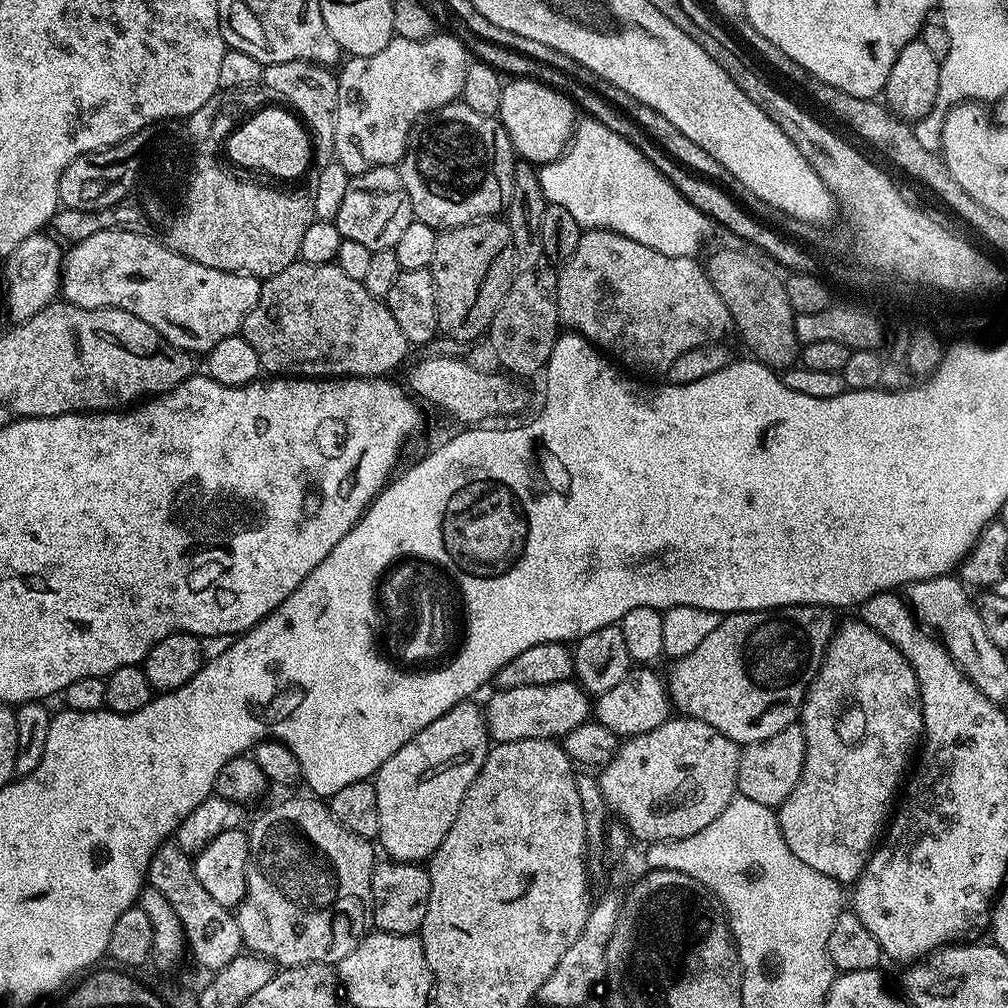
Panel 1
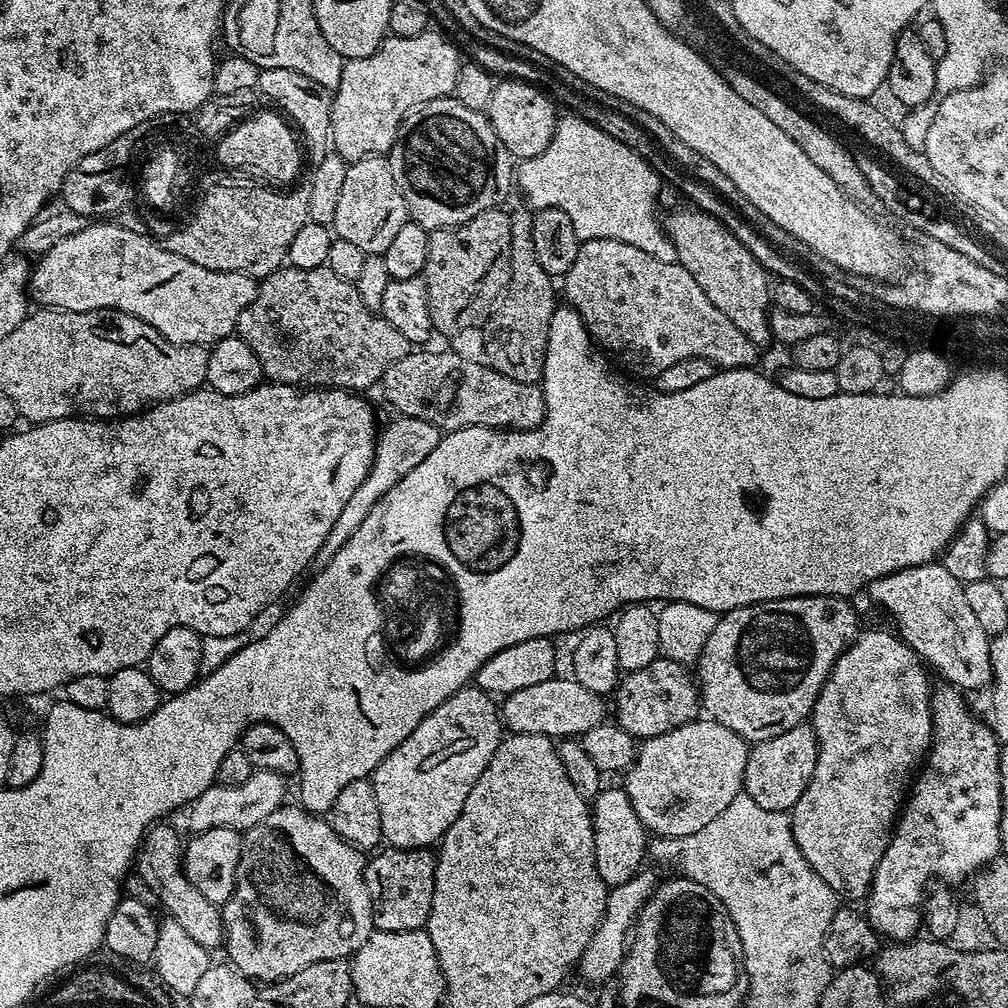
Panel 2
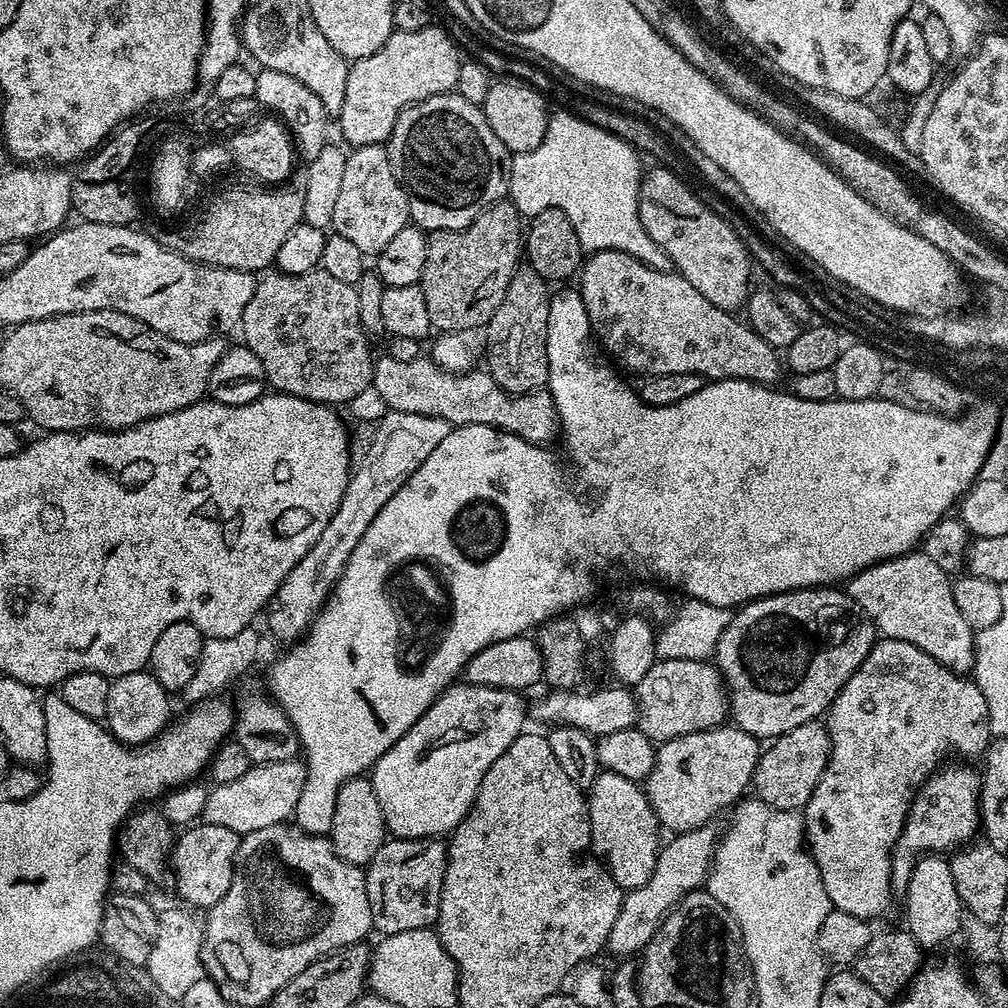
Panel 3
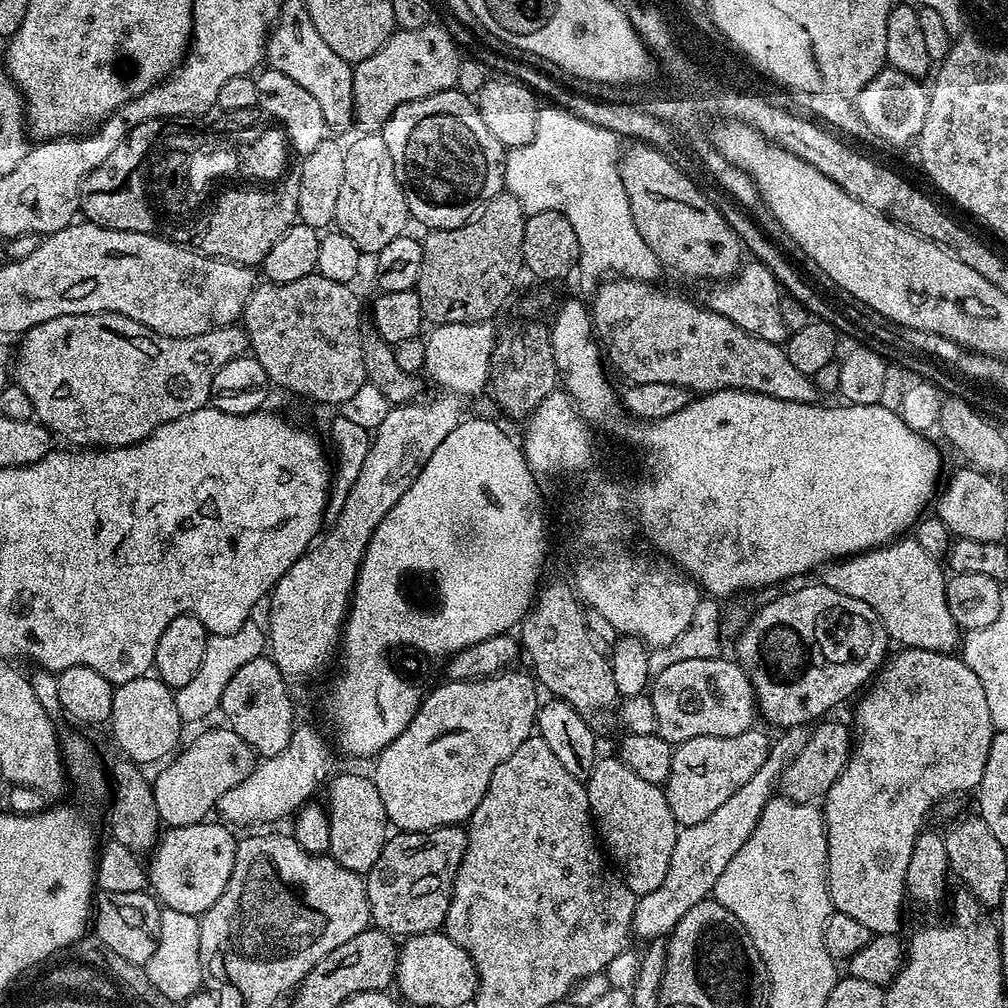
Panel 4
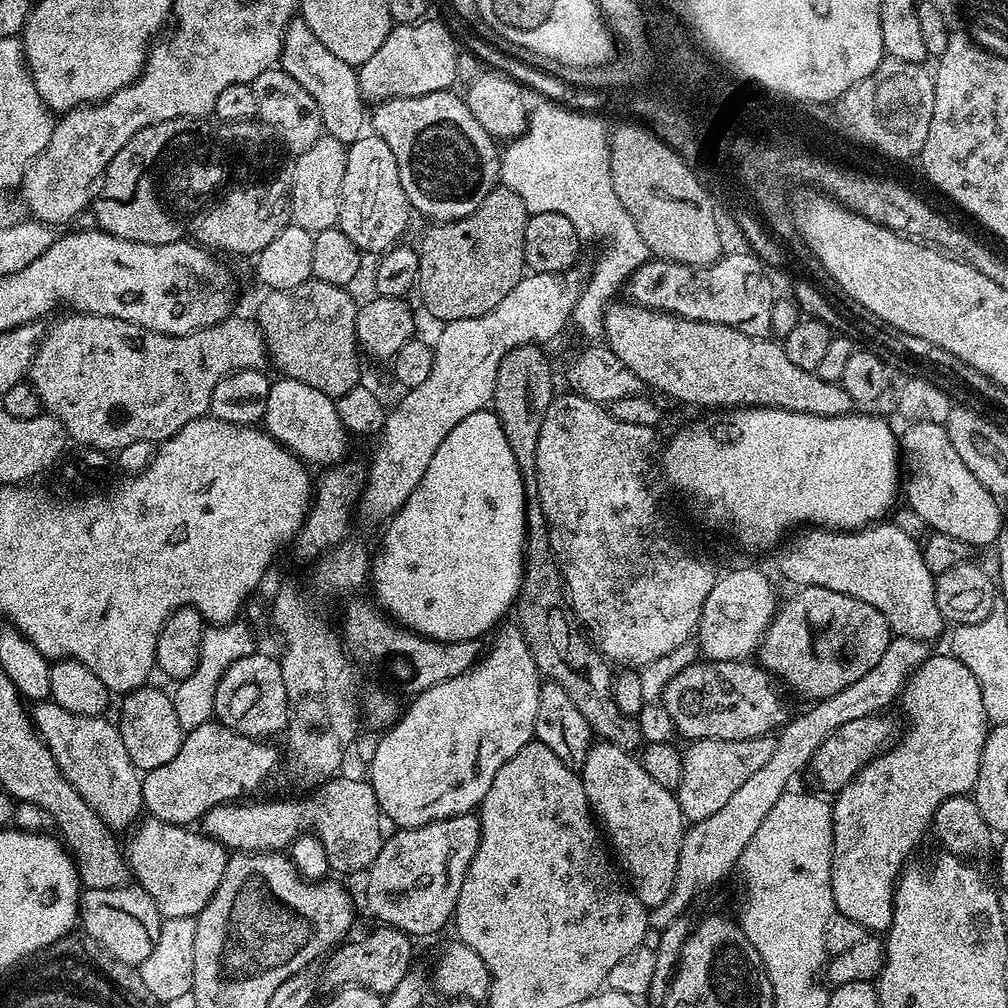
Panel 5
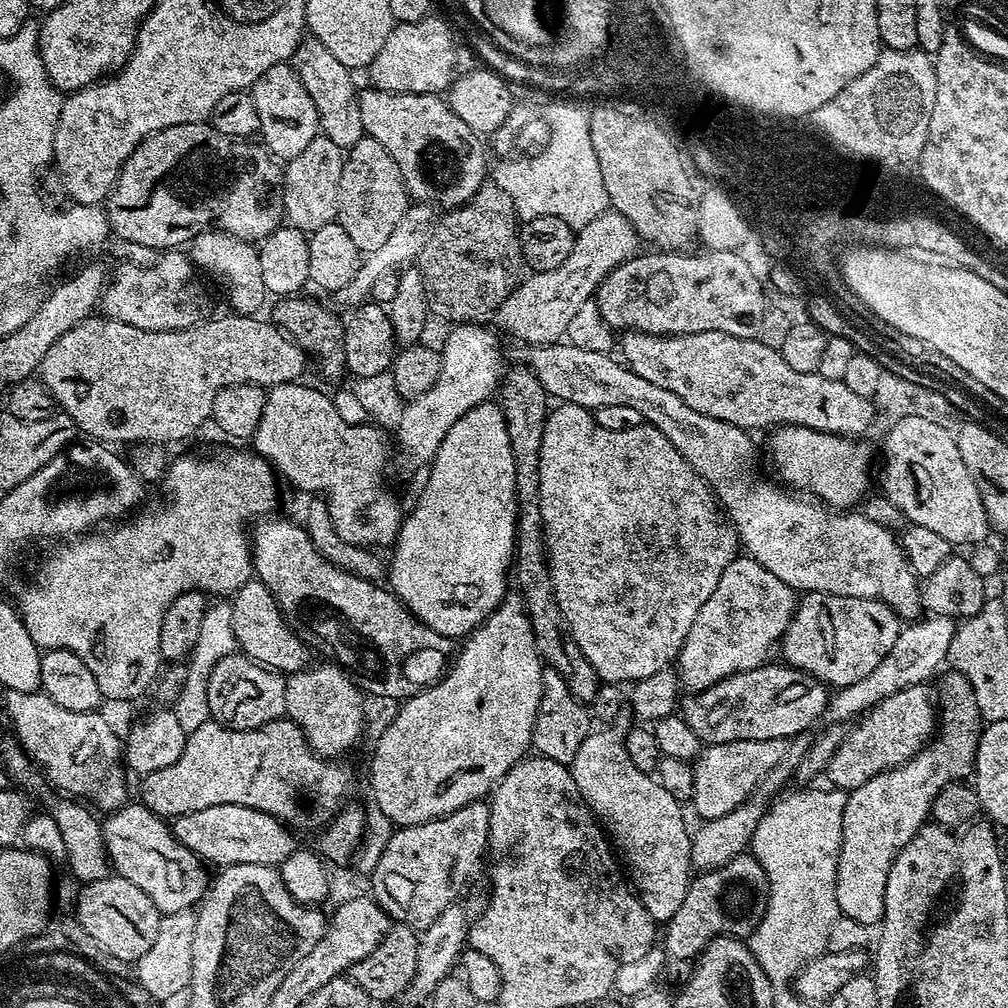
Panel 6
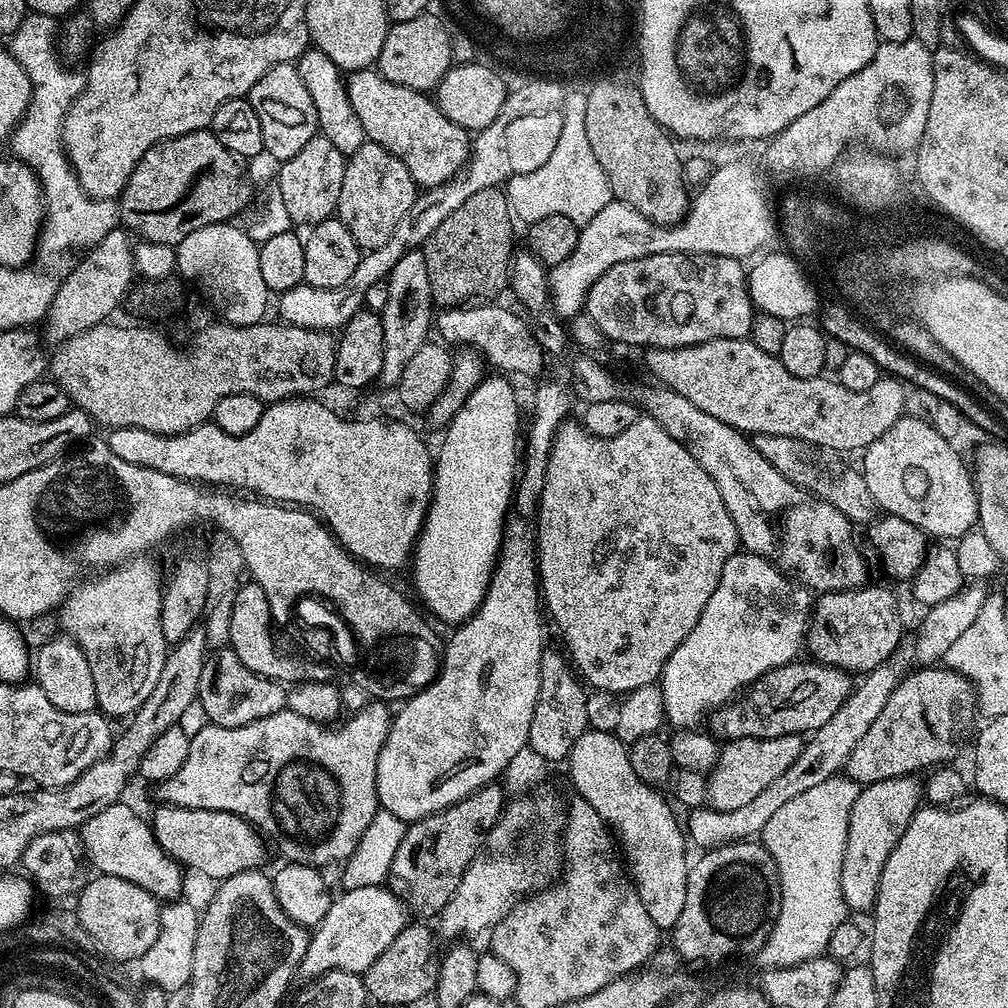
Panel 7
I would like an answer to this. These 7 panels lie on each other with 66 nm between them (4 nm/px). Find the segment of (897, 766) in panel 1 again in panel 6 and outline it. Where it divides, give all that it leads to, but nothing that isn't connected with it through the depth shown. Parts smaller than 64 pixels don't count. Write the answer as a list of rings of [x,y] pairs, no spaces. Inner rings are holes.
[[[955,670],[946,672],[939,677],[938,731],[930,743],[902,766],[878,774],[870,778],[870,782],[848,792],[846,810],[842,814],[836,897],[840,914],[854,918],[854,922],[876,926],[884,919],[886,878],[890,878],[894,858],[898,858],[906,842],[915,838],[918,830],[929,823],[938,790],[973,775],[982,731],[978,702],[965,676]]]

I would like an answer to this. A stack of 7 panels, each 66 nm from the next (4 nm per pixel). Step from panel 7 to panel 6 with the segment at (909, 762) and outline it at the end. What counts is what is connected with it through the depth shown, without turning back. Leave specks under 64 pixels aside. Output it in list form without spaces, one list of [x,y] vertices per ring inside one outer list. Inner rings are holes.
[[[915,684],[906,690],[898,690],[898,694],[890,694],[890,698],[886,698],[880,704],[875,704],[873,708],[869,708],[860,716],[851,725],[853,728],[847,729],[838,750],[834,750],[834,758],[830,758],[826,769],[827,783],[833,788],[851,790],[870,782],[870,778],[874,778],[878,774],[888,772],[892,768],[902,766],[907,760],[912,760],[914,754],[931,741],[938,728],[938,708],[934,703],[933,693],[931,696],[927,692],[928,690],[922,684]]]

